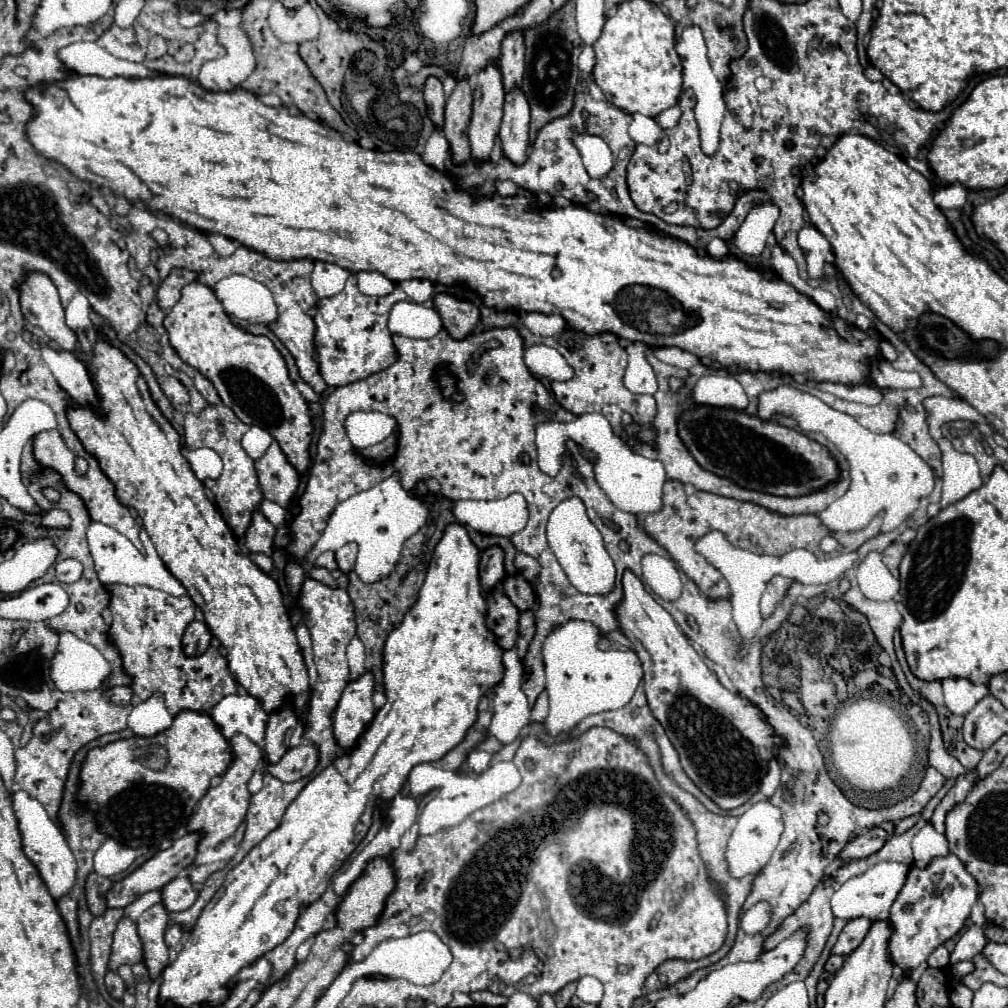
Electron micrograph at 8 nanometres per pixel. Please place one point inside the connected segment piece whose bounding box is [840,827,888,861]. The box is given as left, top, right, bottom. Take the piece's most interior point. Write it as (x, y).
(864, 845)

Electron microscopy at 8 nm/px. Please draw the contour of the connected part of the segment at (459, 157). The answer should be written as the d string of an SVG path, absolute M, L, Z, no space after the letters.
M466 79L458 81L454 93L446 101L446 121L444 121L444 135L450 145L452 161L462 165L470 159L470 145L468 145L468 125L472 115L472 89Z

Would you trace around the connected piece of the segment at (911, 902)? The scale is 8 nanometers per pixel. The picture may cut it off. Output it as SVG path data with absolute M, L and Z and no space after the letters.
M948 853L946 857L934 857L924 869L912 867L908 871L906 883L892 903L888 917L892 927L888 953L892 963L902 969L902 975L908 977L920 963L930 957L938 945L954 937L964 927L964 921L970 917L970 909L976 899L978 883L954 853Z

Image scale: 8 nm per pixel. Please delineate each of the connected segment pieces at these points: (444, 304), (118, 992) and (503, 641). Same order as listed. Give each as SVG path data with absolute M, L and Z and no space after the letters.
M438 293L434 297L434 307L438 309L438 313L442 317L444 329L454 339L464 339L468 333L472 333L478 327L480 311L474 303L462 301L448 293Z
M108 971L106 973L106 989L108 993L114 997L114 999L122 999L124 991L126 991L126 983L122 981L122 977L118 973L112 973Z
M492 589L486 593L486 625L494 633L496 643L502 649L512 649L518 637L518 617L520 611L506 597L502 589Z

